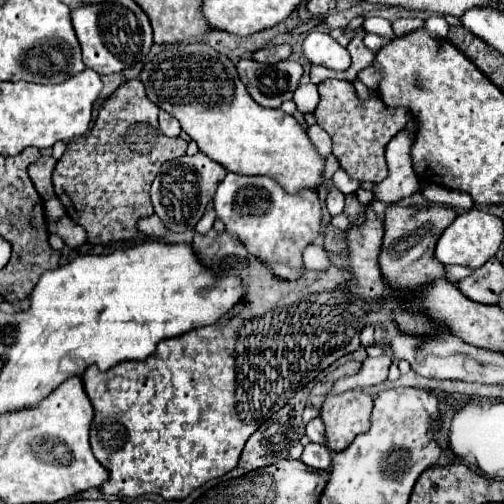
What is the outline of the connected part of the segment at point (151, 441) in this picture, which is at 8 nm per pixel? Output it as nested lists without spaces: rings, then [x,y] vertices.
[[[369,208],[365,224],[361,228],[349,226],[347,236],[351,272],[331,266],[327,272],[307,270],[299,280],[287,282],[275,278],[265,264],[249,254],[229,232],[195,234],[193,248],[199,260],[211,270],[231,270],[241,274],[245,296],[217,324],[163,340],[157,352],[143,362],[119,362],[107,372],[101,372],[97,366],[85,370],[85,392],[95,408],[91,450],[101,466],[109,470],[109,480],[99,488],[103,494],[121,498],[159,494],[165,500],[183,500],[211,478],[231,472],[239,462],[247,438],[263,420],[283,408],[315,378],[315,374],[361,346],[359,332],[365,324],[377,326],[385,320],[393,320],[393,310],[397,308],[397,302],[401,302],[401,296],[383,284],[377,266],[383,224]]]

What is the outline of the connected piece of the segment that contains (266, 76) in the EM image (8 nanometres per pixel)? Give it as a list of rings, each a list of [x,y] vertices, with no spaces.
[[[241,60],[237,64],[237,72],[253,100],[265,108],[279,108],[285,100],[291,100],[303,76],[301,64],[291,60],[277,62],[273,66],[259,64],[255,60]]]

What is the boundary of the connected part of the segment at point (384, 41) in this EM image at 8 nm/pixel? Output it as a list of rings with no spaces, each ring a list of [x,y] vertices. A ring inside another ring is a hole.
[[[366,34],[364,37],[364,44],[367,48],[372,50],[373,52],[377,52],[382,47],[390,43],[396,36],[393,37],[383,37],[374,34]]]

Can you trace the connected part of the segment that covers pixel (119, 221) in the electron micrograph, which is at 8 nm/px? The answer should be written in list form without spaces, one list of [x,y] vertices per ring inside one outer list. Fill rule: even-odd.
[[[127,80],[125,86],[119,86],[99,108],[99,116],[95,120],[95,126],[91,128],[91,134],[79,140],[73,140],[67,144],[65,154],[57,162],[53,170],[53,184],[55,194],[61,204],[65,206],[69,218],[85,228],[87,232],[87,244],[109,244],[115,240],[127,240],[137,234],[137,220],[143,216],[153,214],[151,204],[151,182],[157,176],[163,162],[179,158],[187,150],[187,142],[181,138],[165,138],[161,134],[157,124],[157,112],[159,108],[149,102],[145,96],[143,84],[135,80]]]

